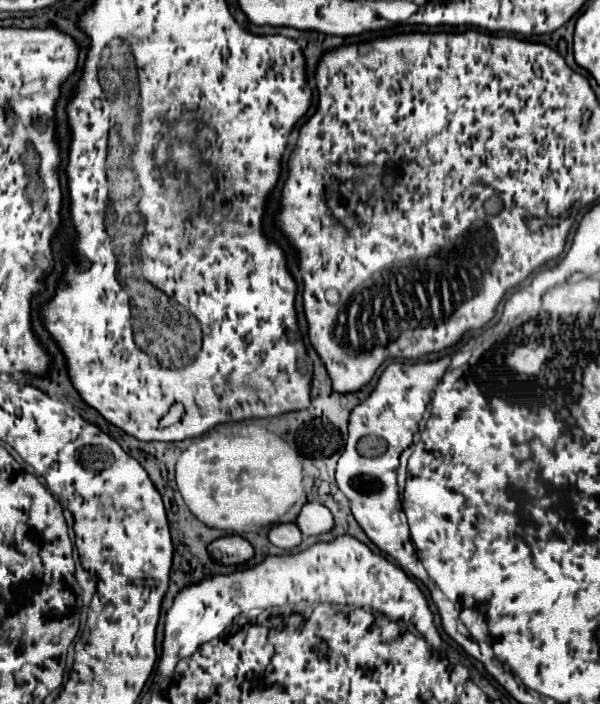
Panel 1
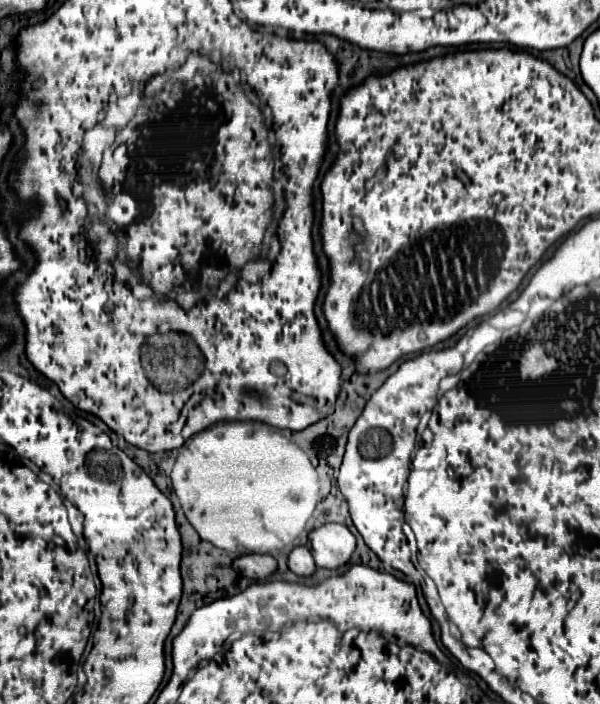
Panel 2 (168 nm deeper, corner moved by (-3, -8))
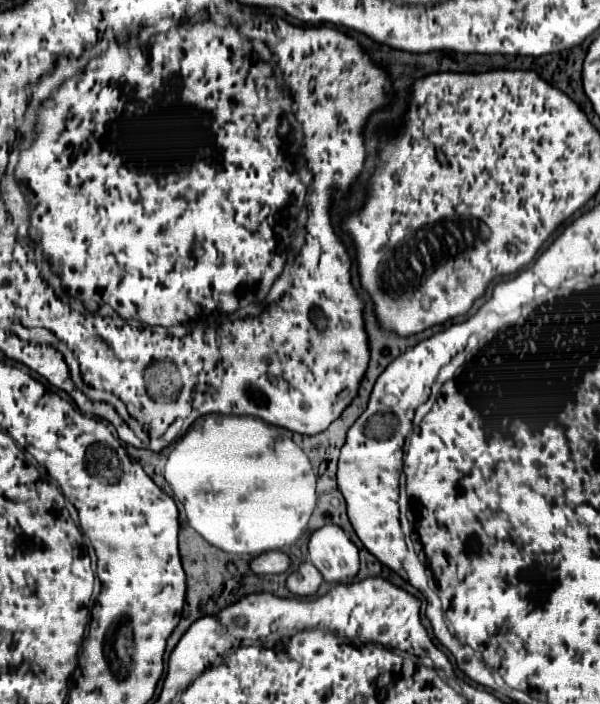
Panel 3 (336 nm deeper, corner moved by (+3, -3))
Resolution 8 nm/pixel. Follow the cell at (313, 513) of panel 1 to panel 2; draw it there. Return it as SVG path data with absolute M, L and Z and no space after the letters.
M324 524L310 532L308 548L318 568L336 570L352 558L356 550L356 538L344 524Z

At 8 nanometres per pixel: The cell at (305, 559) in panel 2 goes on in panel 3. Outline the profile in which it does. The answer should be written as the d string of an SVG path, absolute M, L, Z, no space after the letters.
M310 561L300 563L300 567L294 573L290 573L288 581L286 581L288 589L294 595L312 595L312 593L316 593L320 583L322 583L322 575Z

